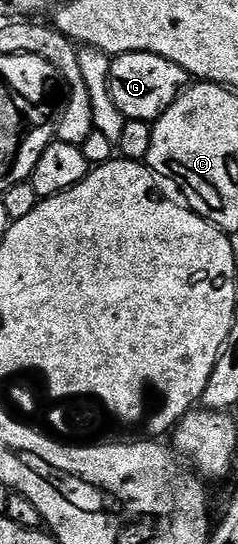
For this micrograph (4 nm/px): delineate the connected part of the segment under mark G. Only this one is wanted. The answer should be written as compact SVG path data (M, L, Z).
M120 54L110 63L112 104L116 104L116 108L128 120L153 123L175 102L187 85L187 75L176 64L155 54Z

